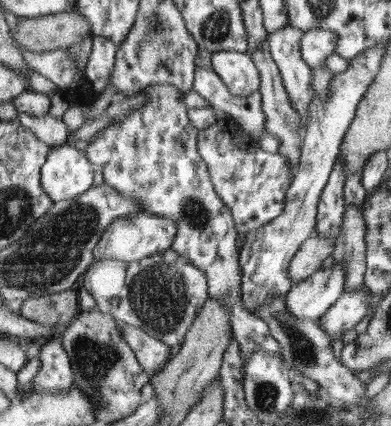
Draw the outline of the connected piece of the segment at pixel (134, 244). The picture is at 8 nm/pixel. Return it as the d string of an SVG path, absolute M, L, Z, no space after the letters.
M140 210L122 218L116 218L100 237L94 250L94 261L119 260L122 262L141 261L154 253L171 248L178 225L168 217L158 217L148 211Z

